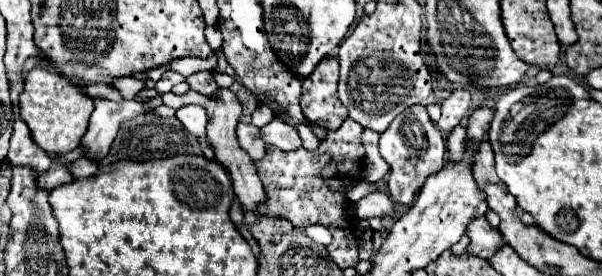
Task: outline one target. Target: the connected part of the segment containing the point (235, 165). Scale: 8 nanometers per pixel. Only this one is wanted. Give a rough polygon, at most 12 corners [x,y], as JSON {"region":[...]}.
{"region":[[230,88],[216,98],[162,94],[178,110],[200,104],[216,160],[230,172],[242,210],[262,202],[252,158],[236,142],[242,104]]}

